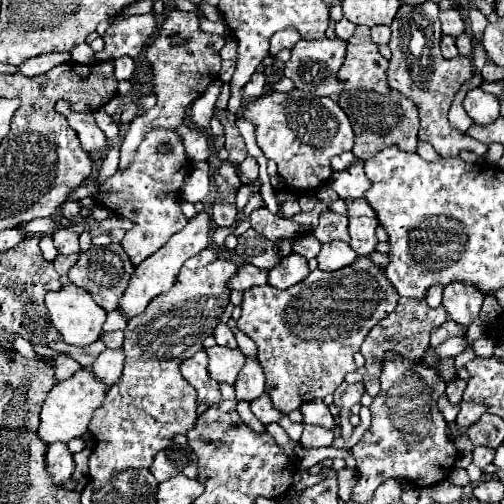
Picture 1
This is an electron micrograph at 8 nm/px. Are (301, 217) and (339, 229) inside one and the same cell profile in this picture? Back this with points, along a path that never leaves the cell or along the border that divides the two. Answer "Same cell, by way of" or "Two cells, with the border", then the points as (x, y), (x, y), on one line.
Two cells, with the border (313, 232), (314, 228), (318, 226), (318, 222), (320, 222), (320, 214), (324, 212), (324, 210), (328, 209)

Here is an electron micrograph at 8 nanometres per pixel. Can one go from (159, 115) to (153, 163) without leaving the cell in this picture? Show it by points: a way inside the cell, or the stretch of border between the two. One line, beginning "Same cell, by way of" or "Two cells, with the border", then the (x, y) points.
Two cells, with the border (118, 171), (124, 171), (132, 163), (144, 136), (158, 128), (170, 129), (181, 134), (186, 156), (192, 164)

